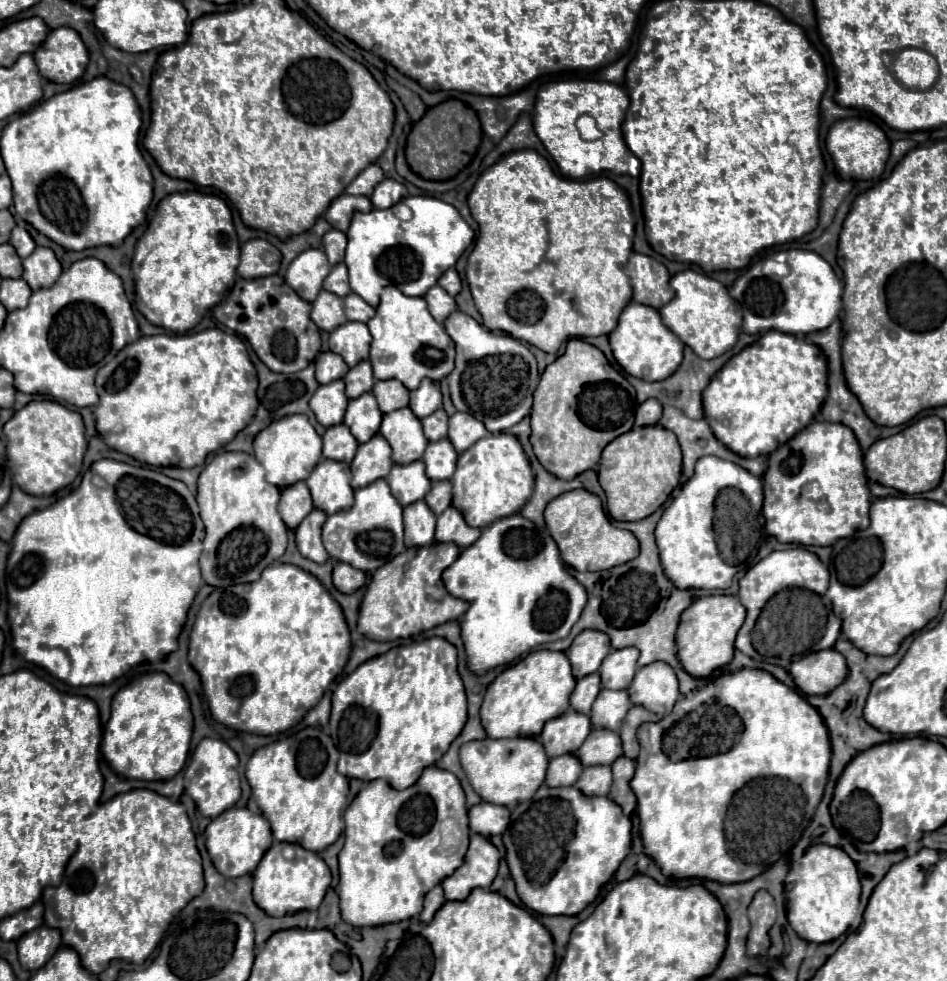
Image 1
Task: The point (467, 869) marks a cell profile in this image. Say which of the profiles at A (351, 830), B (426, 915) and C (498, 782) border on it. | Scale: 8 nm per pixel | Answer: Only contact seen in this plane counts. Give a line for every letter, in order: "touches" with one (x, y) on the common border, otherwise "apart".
A: touches (462, 859)
B: touches (443, 892)
C: apart

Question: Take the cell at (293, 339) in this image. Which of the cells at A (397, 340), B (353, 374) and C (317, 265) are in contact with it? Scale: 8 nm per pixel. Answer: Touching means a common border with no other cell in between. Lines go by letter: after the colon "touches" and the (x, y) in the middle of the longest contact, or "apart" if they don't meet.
A: apart
B: apart
C: touches (295, 291)

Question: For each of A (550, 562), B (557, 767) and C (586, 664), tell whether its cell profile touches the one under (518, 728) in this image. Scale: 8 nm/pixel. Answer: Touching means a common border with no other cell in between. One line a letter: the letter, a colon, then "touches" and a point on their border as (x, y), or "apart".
A: touches (523, 655)
B: apart
C: touches (571, 666)

